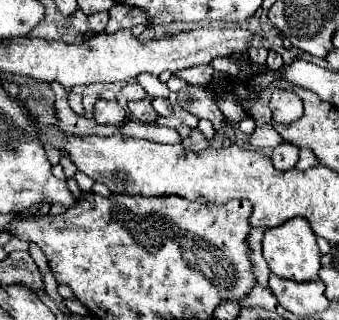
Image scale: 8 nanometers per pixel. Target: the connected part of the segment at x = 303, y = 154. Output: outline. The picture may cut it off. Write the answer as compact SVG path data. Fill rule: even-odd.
M302 148L302 150L300 150L300 160L298 160L296 168L298 168L298 170L308 170L308 168L312 168L316 162L318 162L316 156L314 156L308 148Z

